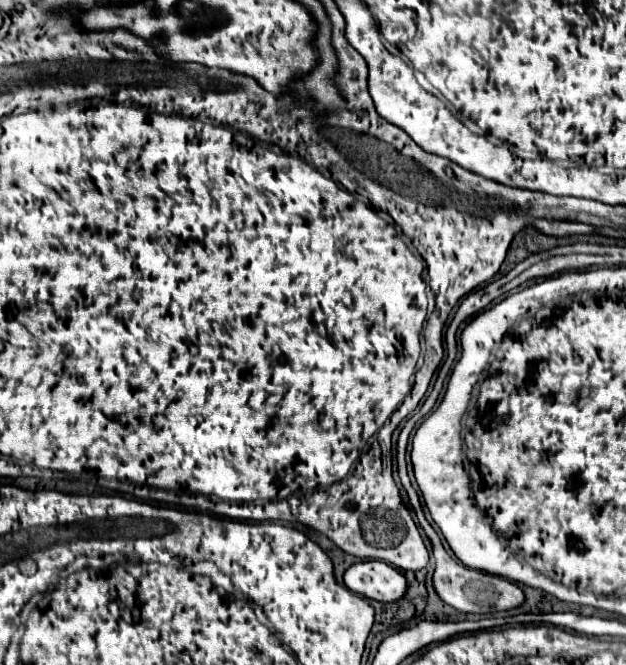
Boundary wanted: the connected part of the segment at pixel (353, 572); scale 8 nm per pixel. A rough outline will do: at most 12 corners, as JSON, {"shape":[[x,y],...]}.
{"shape":[[383,561],[351,565],[345,587],[375,601],[405,595],[405,577]]}

